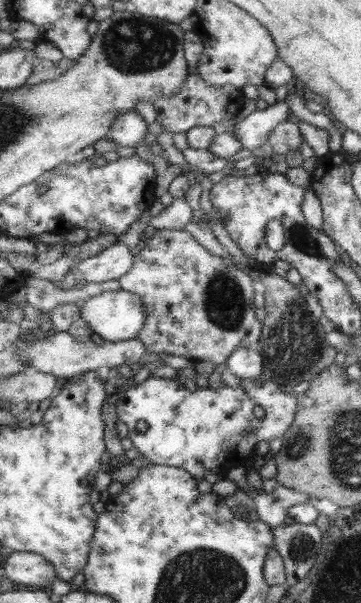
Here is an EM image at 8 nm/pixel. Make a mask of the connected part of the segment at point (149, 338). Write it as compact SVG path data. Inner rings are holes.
M155 230L150 240L140 243L132 267L117 280L120 290L138 294L145 305L145 325L136 339L150 352L178 355L194 363L206 361L218 366L225 364L232 351L253 347L260 337L261 322L254 316L252 304L252 279L230 259L212 255L184 230Z

